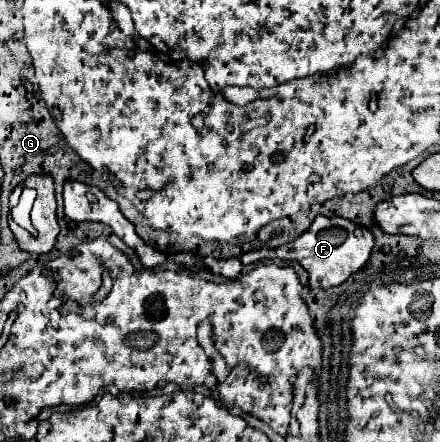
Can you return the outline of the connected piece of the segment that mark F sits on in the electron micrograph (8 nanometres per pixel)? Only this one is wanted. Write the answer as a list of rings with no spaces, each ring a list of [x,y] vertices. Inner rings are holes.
[[[317,216],[307,232],[303,232],[287,252],[289,260],[297,260],[309,272],[309,288],[331,288],[343,284],[353,272],[361,270],[373,250],[373,234],[345,218]]]

